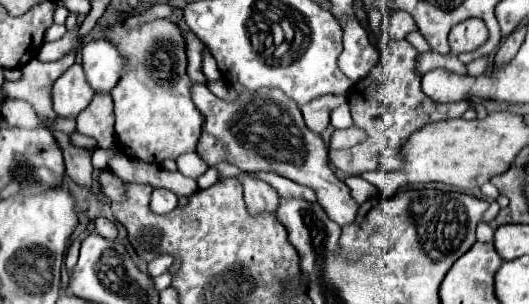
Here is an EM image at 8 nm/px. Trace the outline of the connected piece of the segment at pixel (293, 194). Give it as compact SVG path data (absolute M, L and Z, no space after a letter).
M254 172L254 176L258 180L264 180L266 184L270 184L278 192L280 198L298 198L298 200L306 200L306 202L316 202L316 192L312 188L306 188L284 176L278 176L274 172Z

